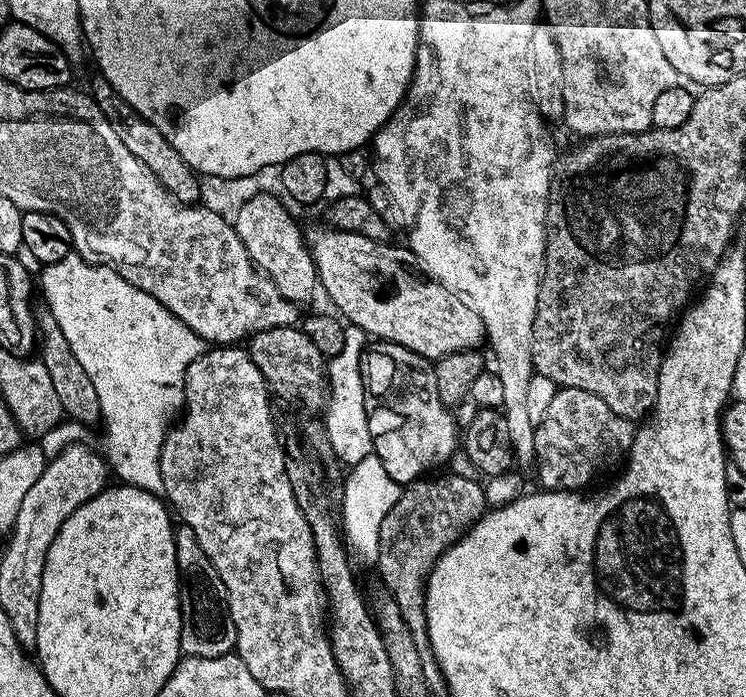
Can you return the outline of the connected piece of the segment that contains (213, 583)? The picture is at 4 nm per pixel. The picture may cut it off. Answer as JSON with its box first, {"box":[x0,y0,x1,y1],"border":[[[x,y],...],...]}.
{"box":[174,523,236,658],"border":[[[181,523],[174,531],[174,550],[180,571],[180,651],[185,657],[218,658],[227,656],[236,647],[236,627],[232,615],[228,613],[228,595],[226,586],[222,586],[222,578],[218,578],[218,570],[206,558],[206,550],[202,550],[202,542],[198,542],[198,534],[190,530],[190,526]]]}

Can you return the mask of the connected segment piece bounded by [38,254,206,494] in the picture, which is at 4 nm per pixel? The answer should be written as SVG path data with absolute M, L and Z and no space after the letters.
M73 254L53 264L45 264L39 271L38 288L44 291L43 303L54 314L62 334L66 334L66 342L70 342L74 358L78 358L90 382L94 382L100 420L104 424L104 436L108 439L106 459L111 475L115 479L117 476L120 484L129 484L131 488L163 493L160 473L162 446L174 417L183 409L184 379L188 368L204 355L206 341L194 334L182 318L166 310L158 298L146 294L146 290L138 290L138 286L125 280L114 268L87 264L81 256Z

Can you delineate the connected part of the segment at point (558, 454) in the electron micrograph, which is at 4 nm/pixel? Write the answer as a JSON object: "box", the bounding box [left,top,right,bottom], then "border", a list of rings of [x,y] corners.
{"box":[534,388,633,492],"border":[[[560,388],[536,426],[534,465],[544,483],[541,485],[554,492],[587,489],[595,476],[610,471],[627,457],[633,435],[633,421],[614,414],[598,394],[577,388]]]}

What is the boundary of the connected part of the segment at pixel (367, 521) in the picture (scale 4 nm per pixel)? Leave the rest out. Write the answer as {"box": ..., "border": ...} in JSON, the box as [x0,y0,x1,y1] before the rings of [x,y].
{"box":[338,454,402,566],"border":[[[374,454],[362,458],[362,462],[351,465],[347,472],[348,477],[344,480],[344,497],[341,498],[341,508],[338,509],[339,517],[342,519],[342,536],[351,555],[356,560],[357,558],[365,560],[369,566],[372,566],[375,565],[380,553],[382,518],[386,518],[394,502],[398,502],[402,486],[394,482],[390,474],[386,474],[386,466],[382,466],[382,462]]]}

